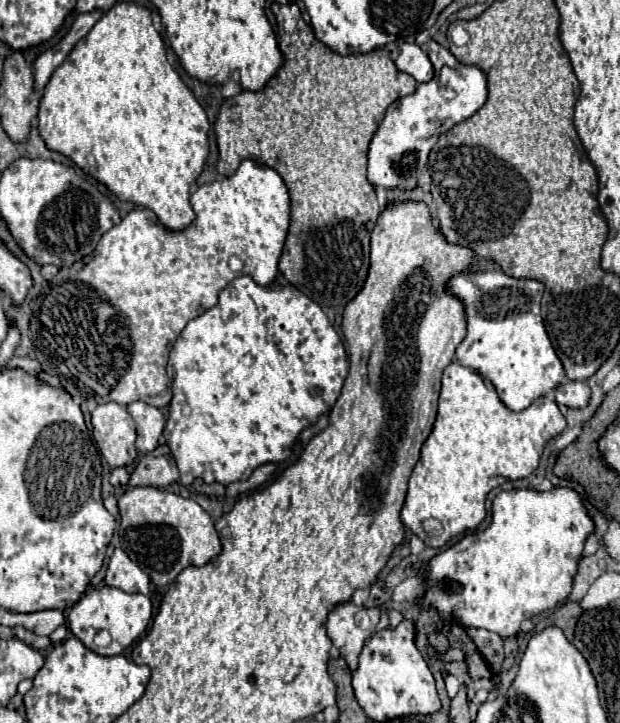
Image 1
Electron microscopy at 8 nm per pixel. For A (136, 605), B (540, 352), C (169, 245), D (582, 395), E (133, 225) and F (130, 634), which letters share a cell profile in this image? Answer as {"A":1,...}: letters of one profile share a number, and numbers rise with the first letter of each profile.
{"A":1,"B":2,"C":3,"D":4,"E":3,"F":1}

